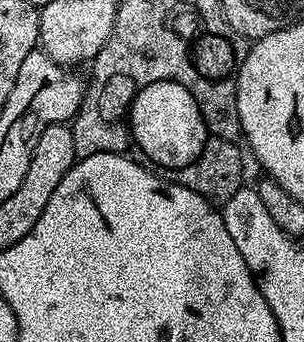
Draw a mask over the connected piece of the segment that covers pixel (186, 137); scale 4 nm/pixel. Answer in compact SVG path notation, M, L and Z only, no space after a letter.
M173 84L148 86L139 94L131 109L130 134L134 147L157 168L190 165L210 138L196 102L182 90L182 85Z

